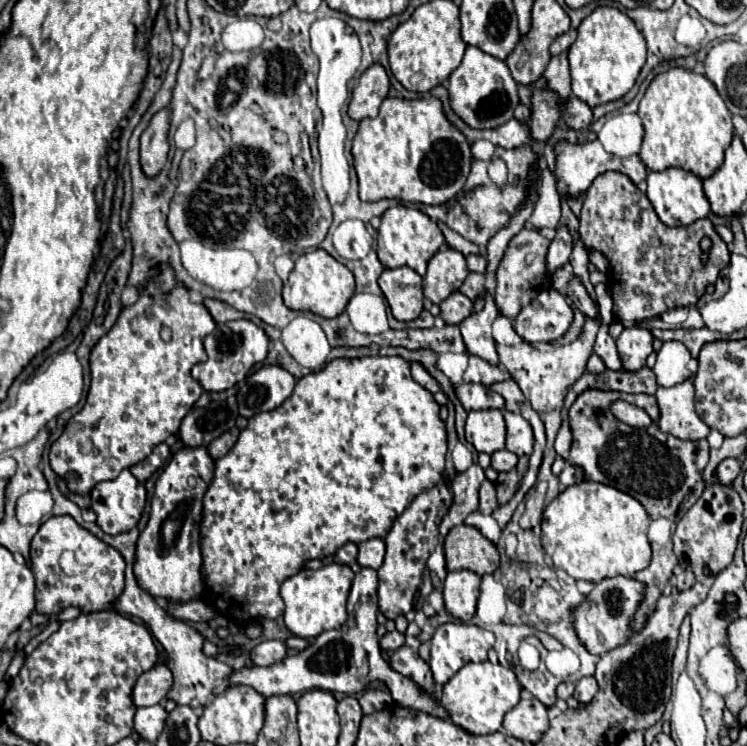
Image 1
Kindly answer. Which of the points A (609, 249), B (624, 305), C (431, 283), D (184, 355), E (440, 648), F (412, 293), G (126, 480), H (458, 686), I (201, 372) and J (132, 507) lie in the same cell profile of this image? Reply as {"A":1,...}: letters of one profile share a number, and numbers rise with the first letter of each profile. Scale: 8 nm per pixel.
{"A":1,"B":1,"C":2,"D":3,"E":4,"F":5,"G":6,"H":7,"I":8,"J":6}

